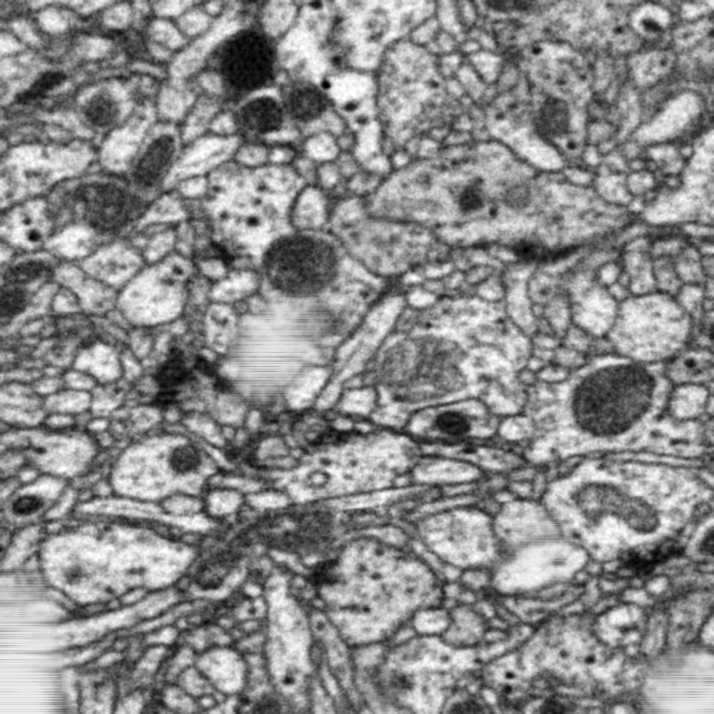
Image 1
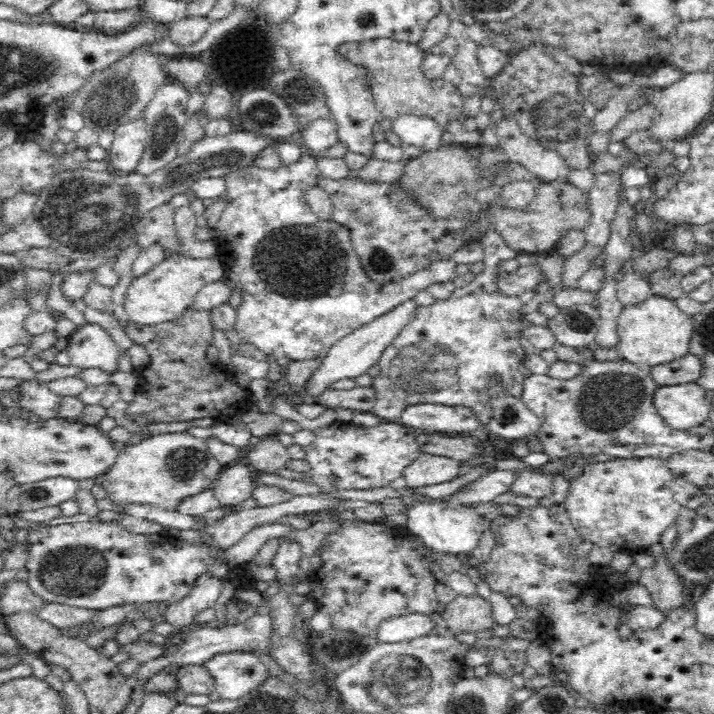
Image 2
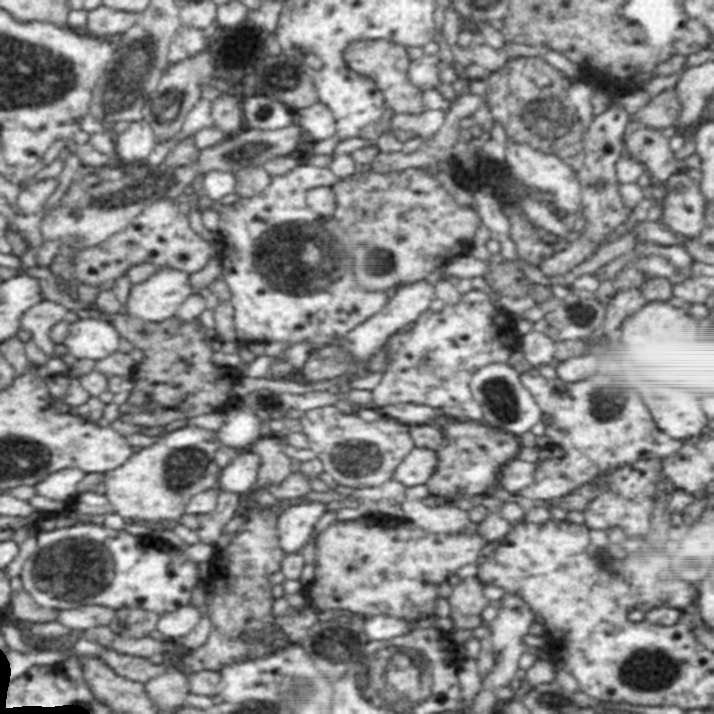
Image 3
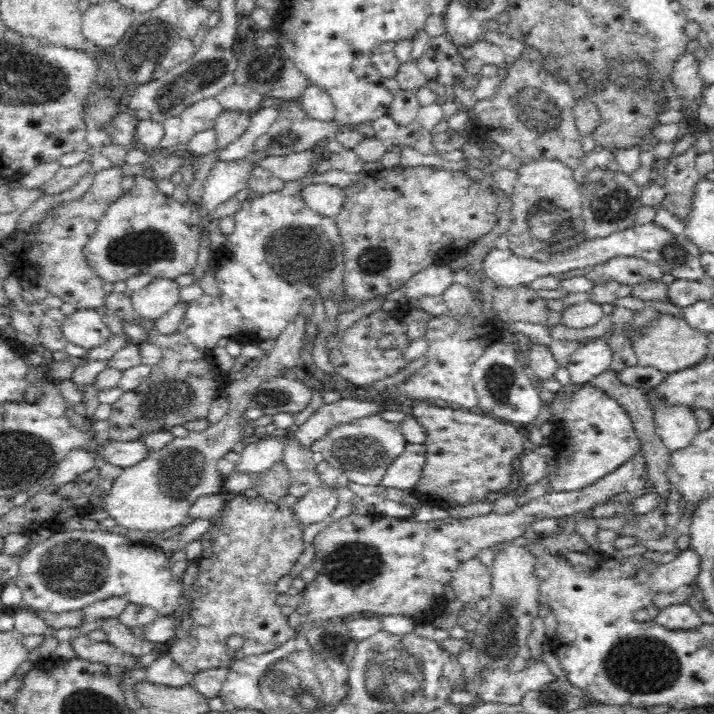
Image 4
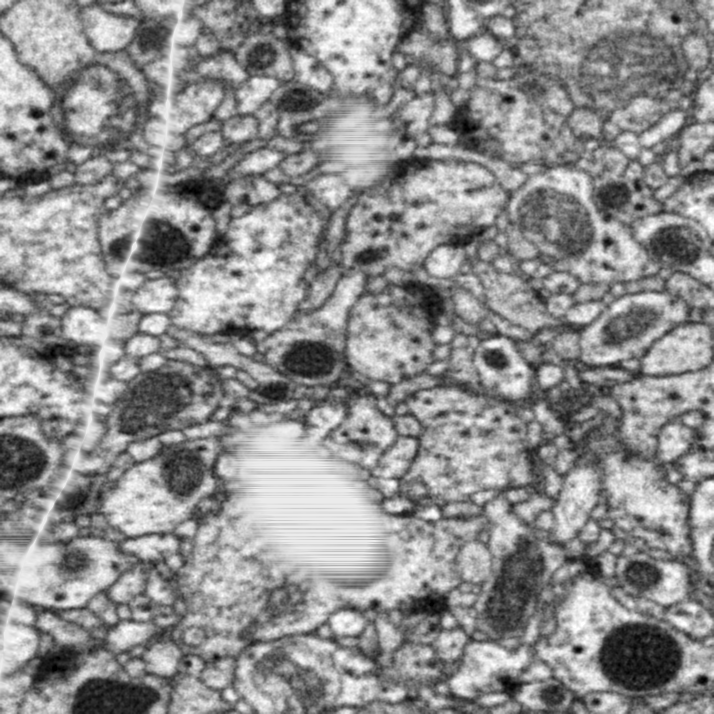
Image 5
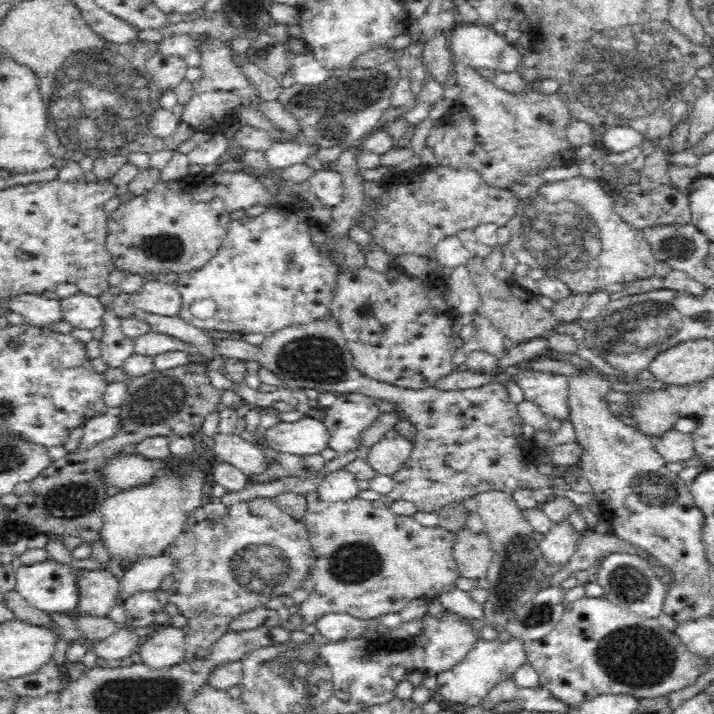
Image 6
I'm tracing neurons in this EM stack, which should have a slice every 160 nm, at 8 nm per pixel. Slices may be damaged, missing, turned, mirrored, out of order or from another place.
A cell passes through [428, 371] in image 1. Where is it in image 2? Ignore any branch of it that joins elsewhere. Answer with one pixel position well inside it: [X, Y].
[446, 355]

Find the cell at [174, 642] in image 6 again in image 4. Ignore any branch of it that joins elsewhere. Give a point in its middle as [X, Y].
[163, 671]

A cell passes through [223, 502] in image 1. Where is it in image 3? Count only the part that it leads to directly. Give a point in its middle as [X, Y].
[241, 477]

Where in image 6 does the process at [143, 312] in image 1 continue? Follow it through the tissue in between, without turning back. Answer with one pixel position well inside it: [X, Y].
[162, 299]

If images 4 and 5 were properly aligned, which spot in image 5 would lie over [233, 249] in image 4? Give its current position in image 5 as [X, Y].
[234, 245]

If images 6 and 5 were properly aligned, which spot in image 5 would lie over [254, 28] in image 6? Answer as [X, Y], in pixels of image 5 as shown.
[255, 24]

